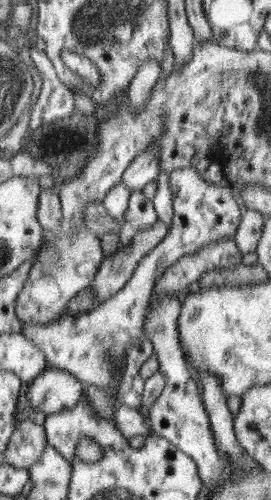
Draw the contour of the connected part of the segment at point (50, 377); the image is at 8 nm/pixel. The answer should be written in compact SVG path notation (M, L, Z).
M53 367L28 383L25 383L25 388L31 412L39 411L45 415L75 406L84 391L83 383L73 374Z

